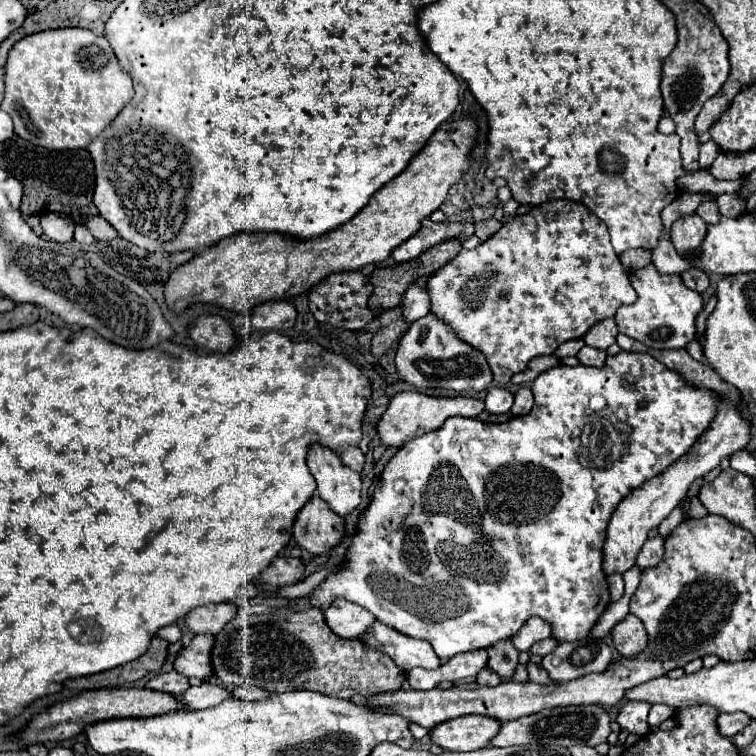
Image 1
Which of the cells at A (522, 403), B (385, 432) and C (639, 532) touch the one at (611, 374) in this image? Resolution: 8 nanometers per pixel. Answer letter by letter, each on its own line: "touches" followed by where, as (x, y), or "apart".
A: touches (532, 406)
B: touches (438, 427)
C: touches (675, 460)

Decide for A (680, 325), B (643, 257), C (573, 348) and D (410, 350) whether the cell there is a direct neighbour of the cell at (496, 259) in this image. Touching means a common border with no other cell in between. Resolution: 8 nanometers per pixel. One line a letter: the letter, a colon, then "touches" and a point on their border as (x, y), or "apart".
A: touches (634, 290)
B: touches (622, 265)
C: touches (566, 341)
D: touches (467, 343)

